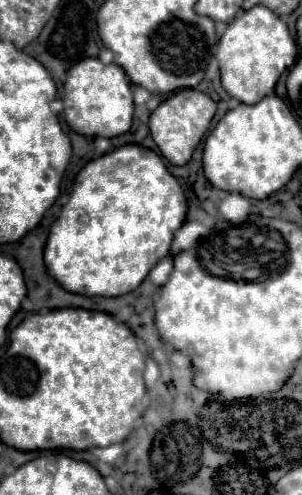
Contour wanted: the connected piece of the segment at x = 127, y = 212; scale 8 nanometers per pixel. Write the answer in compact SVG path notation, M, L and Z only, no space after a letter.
M137 144L121 146L97 160L91 160L75 176L69 202L61 216L53 222L45 244L45 266L49 274L69 292L81 296L123 296L135 290L149 270L169 254L173 234L181 228L187 216L187 198L173 194L181 190L175 176L169 174L163 160Z

